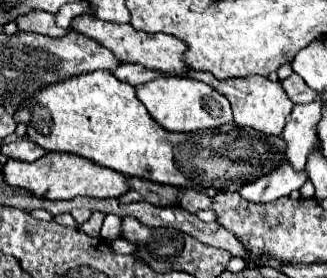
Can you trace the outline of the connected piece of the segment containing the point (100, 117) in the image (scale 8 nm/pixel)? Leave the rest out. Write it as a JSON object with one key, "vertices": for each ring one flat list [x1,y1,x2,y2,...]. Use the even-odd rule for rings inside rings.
{"vertices":[[96,71,88,75,82,73,80,77,56,81,56,85,40,89,40,93,34,93,30,101,24,101,24,105,16,109,16,123,26,123,28,139,42,145,46,151,74,153,130,177,144,177,156,183,196,189,210,197,224,189,238,191,242,185,256,181,258,177,276,169,286,157,286,141,282,137,264,135,254,129,242,129,234,123,196,133,170,133,150,117,146,107,138,101,134,87,116,79,110,71]]}

